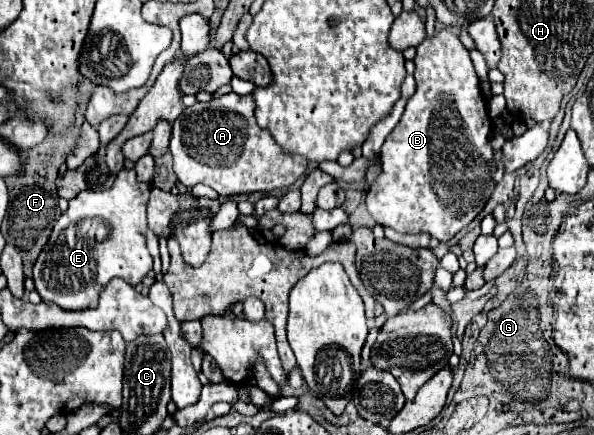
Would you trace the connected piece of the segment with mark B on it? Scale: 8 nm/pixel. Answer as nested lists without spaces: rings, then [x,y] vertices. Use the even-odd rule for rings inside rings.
[[[447,29],[437,31],[417,47],[415,81],[415,95],[407,101],[401,121],[381,147],[379,161],[383,173],[367,193],[367,211],[377,223],[399,233],[425,231],[439,241],[449,241],[477,217],[493,193],[495,161],[489,145],[491,117],[487,111],[487,101],[481,95],[479,77],[471,63],[469,51],[461,45],[459,37]]]

